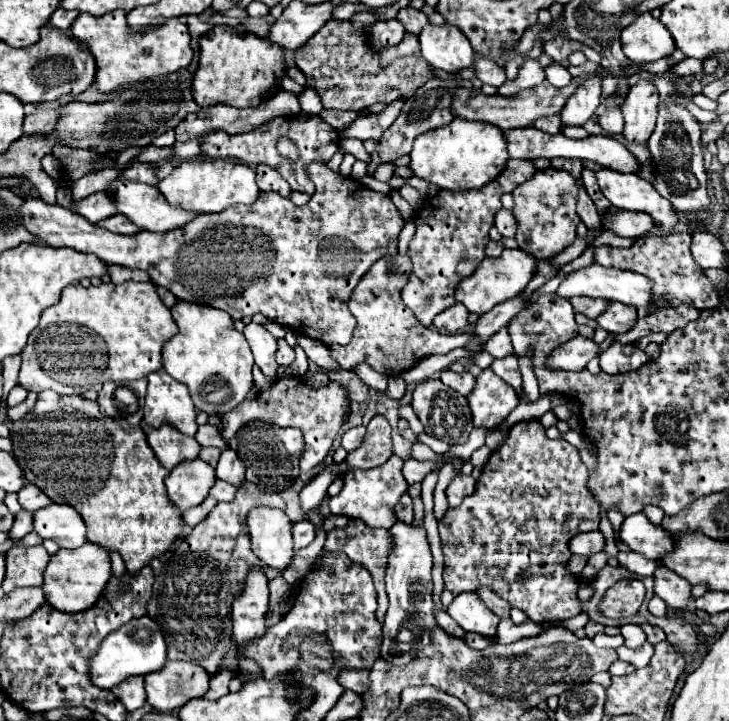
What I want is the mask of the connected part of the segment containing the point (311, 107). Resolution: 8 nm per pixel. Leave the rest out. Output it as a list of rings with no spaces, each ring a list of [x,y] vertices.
[[[305,87],[305,89],[301,91],[301,95],[299,95],[299,105],[301,105],[301,109],[303,109],[305,113],[313,113],[313,115],[317,115],[317,113],[323,109],[319,95],[315,95],[315,91],[311,91],[309,87]]]

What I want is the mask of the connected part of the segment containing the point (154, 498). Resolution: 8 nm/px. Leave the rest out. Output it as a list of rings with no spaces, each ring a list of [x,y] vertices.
[[[41,391],[33,411],[27,413],[21,421],[13,423],[13,449],[15,449],[15,455],[17,455],[17,463],[25,471],[29,483],[33,483],[39,489],[43,489],[45,495],[53,503],[65,503],[65,505],[75,507],[79,511],[79,515],[83,517],[85,525],[87,525],[87,541],[91,541],[95,545],[101,545],[101,547],[105,547],[109,551],[117,551],[123,557],[125,567],[127,567],[129,573],[139,573],[141,567],[147,567],[151,563],[151,559],[161,557],[171,547],[171,543],[177,541],[177,537],[183,531],[183,523],[181,523],[183,519],[181,519],[179,511],[175,511],[175,507],[171,507],[171,499],[167,499],[167,493],[165,493],[165,483],[163,481],[169,475],[169,471],[153,455],[153,449],[149,447],[143,429],[141,427],[131,427],[123,417],[105,417],[105,415],[101,415],[99,405],[95,401],[85,401],[79,395],[67,397],[67,395],[57,395],[55,391]]]

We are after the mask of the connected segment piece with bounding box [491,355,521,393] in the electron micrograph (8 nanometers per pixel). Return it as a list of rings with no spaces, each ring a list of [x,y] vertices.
[[[507,355],[503,359],[495,359],[491,369],[511,387],[517,389],[517,393],[521,393],[521,371],[519,371],[519,363],[515,355]]]

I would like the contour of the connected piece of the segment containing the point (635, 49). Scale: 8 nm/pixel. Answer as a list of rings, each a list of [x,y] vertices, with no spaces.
[[[641,13],[621,31],[621,47],[635,63],[657,61],[675,51],[671,33],[659,19],[653,19],[651,13]]]

